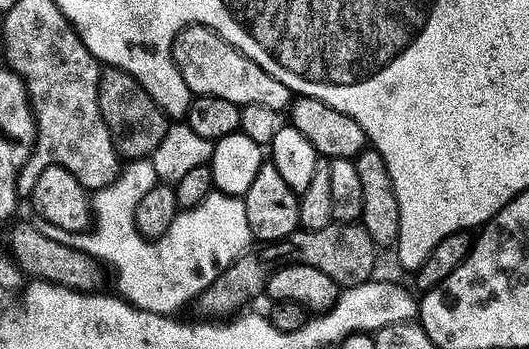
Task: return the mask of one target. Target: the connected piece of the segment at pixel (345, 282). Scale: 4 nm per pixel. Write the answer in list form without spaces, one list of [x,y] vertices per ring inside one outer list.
[[[333,223],[321,231],[300,231],[289,235],[289,239],[278,244],[271,243],[260,249],[263,249],[260,253],[248,252],[240,261],[233,263],[233,267],[225,270],[217,279],[217,283],[209,287],[209,291],[200,295],[197,309],[207,316],[204,318],[230,319],[242,314],[250,306],[247,305],[250,301],[257,300],[259,296],[262,298],[267,292],[269,279],[277,268],[275,260],[279,257],[279,249],[291,256],[288,257],[290,264],[317,267],[317,271],[329,275],[329,279],[333,279],[333,283],[337,283],[340,290],[355,289],[376,276],[377,247],[373,239],[369,239],[369,231],[365,231],[361,223],[354,225]]]

